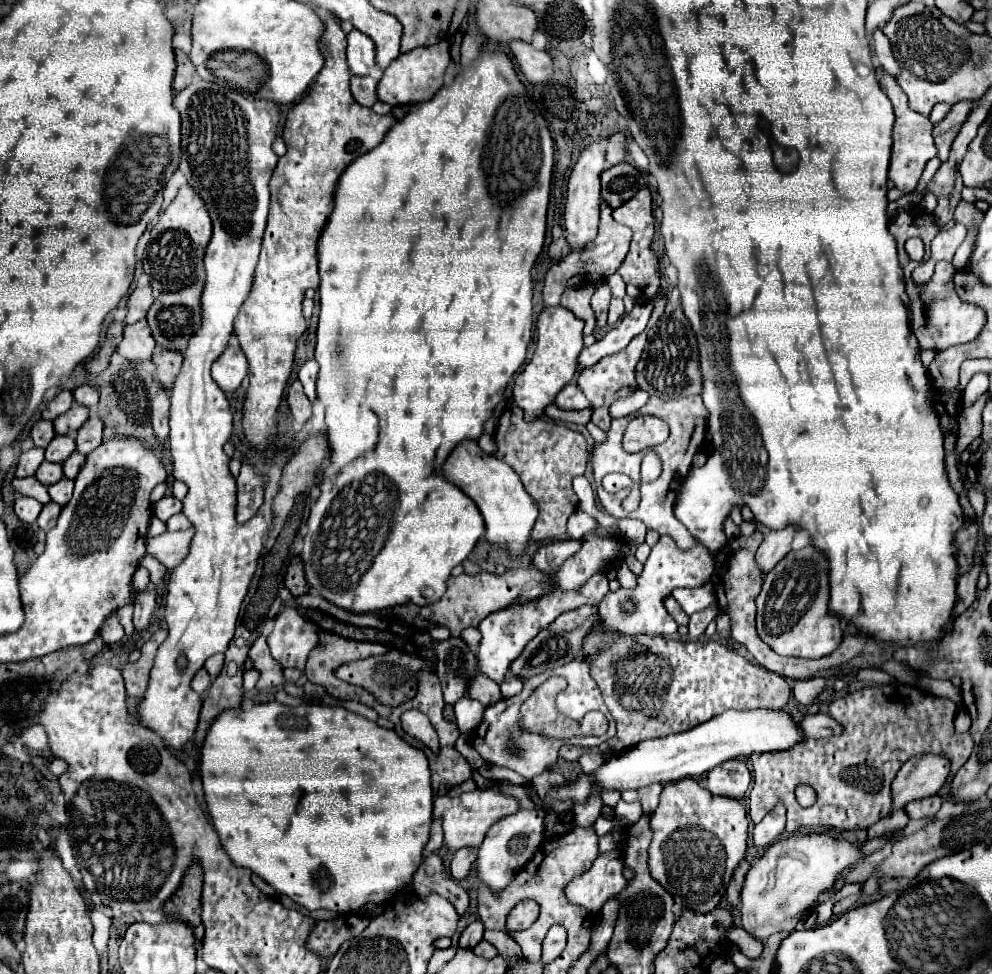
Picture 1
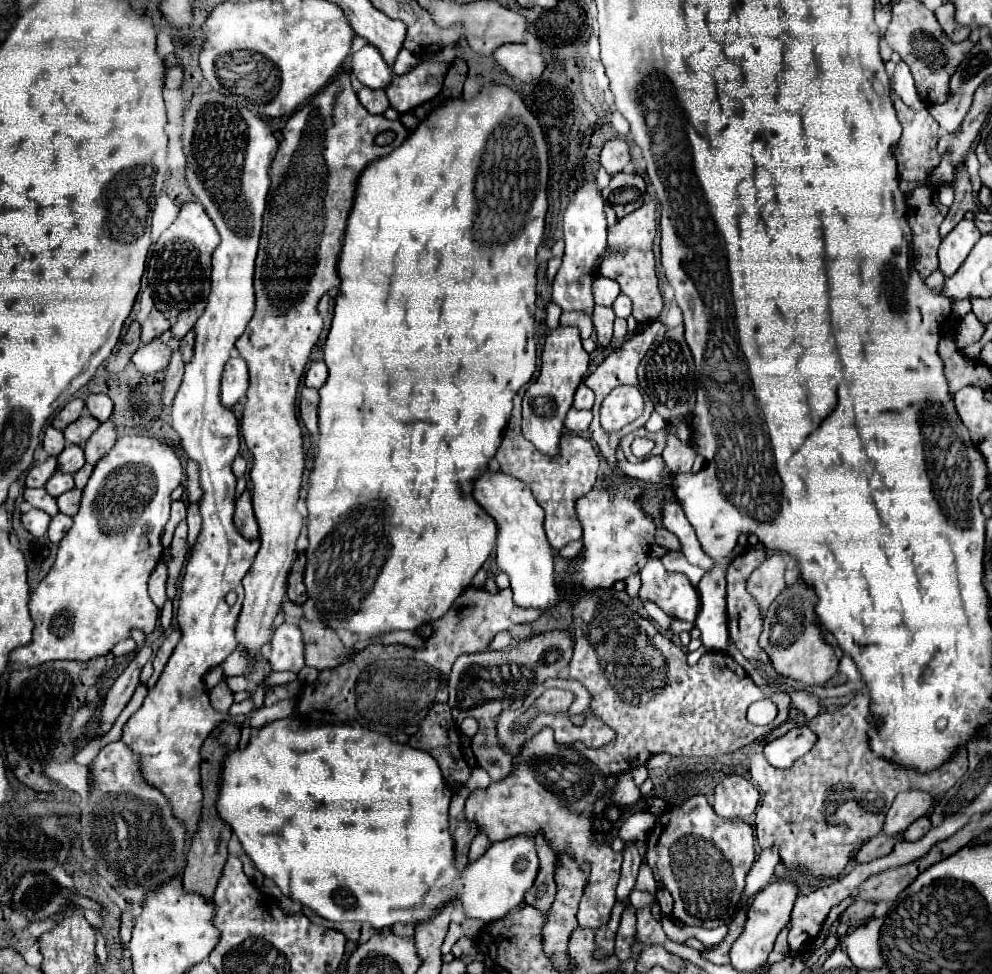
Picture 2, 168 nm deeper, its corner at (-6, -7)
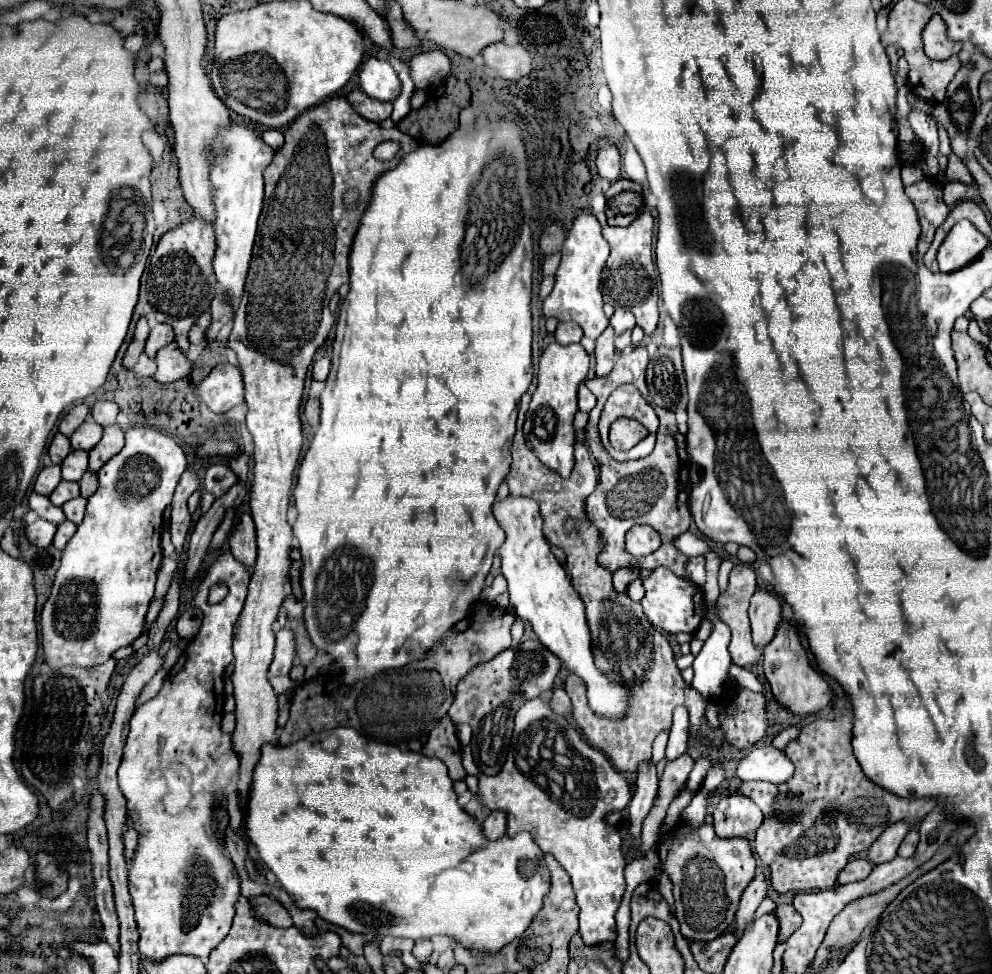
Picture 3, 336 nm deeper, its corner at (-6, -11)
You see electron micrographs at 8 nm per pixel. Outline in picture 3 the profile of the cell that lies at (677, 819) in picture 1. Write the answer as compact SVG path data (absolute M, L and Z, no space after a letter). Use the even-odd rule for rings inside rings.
M680 824L664 836L664 842L668 844L664 870L674 884L674 910L682 936L704 942L718 938L734 924L740 896L756 876L756 860L748 840L718 840L710 824L698 830Z

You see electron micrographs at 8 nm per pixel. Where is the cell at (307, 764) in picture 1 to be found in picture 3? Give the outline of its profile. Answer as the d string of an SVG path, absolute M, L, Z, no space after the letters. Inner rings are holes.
M340 728L336 736L340 738L340 746L334 752L326 752L322 748L322 742L312 742L310 738L298 740L284 748L264 744L262 758L254 770L254 782L252 782L248 814L246 814L246 836L256 846L262 862L278 876L280 884L290 894L290 898L300 908L316 910L320 918L324 918L330 924L342 926L348 932L370 934L370 936L400 936L412 940L420 940L420 938L430 940L434 936L448 936L458 944L462 944L464 948L468 948L472 954L480 954L480 956L486 954L494 956L514 938L520 938L526 932L526 928L532 924L534 916L542 910L544 898L550 892L550 870L546 866L544 852L534 842L534 836L522 832L514 838L502 836L496 842L488 840L482 834L480 822L458 806L454 782L448 776L446 764L442 760L424 756L420 752L402 750L394 744L372 742L350 728Z

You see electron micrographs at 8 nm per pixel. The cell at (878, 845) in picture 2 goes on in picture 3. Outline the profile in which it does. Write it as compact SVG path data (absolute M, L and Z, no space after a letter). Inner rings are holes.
M856 858L850 860L850 864L846 864L846 868L842 868L842 872L838 874L838 884L848 884L848 882L856 882L866 878L872 872L872 866L866 858Z

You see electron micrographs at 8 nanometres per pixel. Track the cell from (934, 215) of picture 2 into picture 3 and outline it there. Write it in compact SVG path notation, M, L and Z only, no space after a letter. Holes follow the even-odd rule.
M922 178L912 186L906 186L906 194L914 202L920 224L922 224L922 234L918 240L918 254L924 256L928 246L932 244L936 228L946 220L950 208L942 200L942 184L934 178Z

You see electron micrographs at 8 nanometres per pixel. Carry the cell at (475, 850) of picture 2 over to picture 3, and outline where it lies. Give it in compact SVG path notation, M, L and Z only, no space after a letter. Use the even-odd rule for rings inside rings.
M494 810L484 822L484 836L490 838L490 840L498 840L500 836L506 834L506 812L500 812L500 810Z

